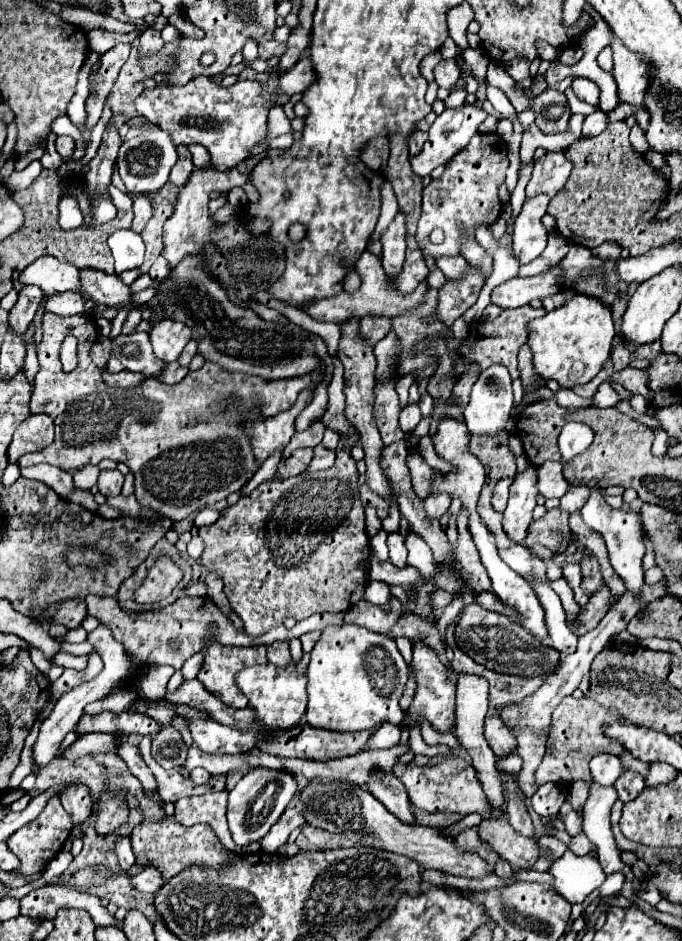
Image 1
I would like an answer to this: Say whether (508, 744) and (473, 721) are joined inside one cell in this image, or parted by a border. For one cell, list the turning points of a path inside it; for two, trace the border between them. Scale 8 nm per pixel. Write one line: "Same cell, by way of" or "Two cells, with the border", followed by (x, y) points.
Two cells, with the border (491, 711), (485, 720), (485, 736), (490, 749), (499, 758)

